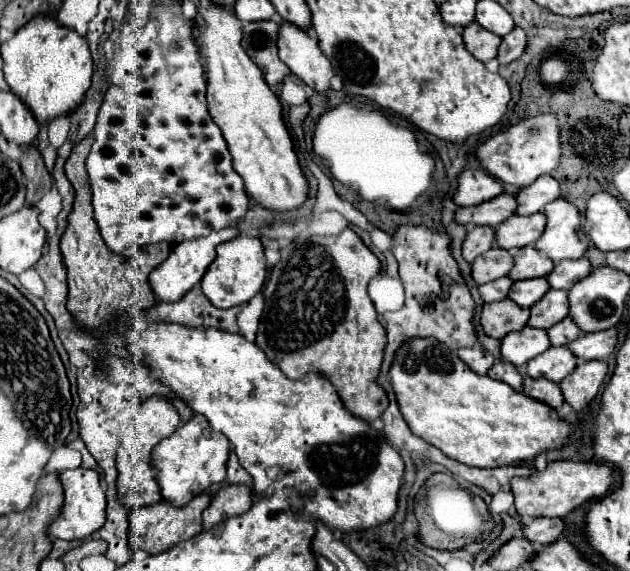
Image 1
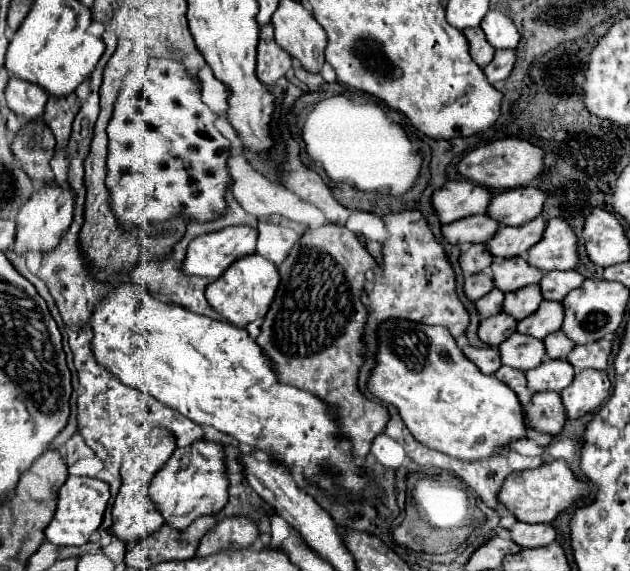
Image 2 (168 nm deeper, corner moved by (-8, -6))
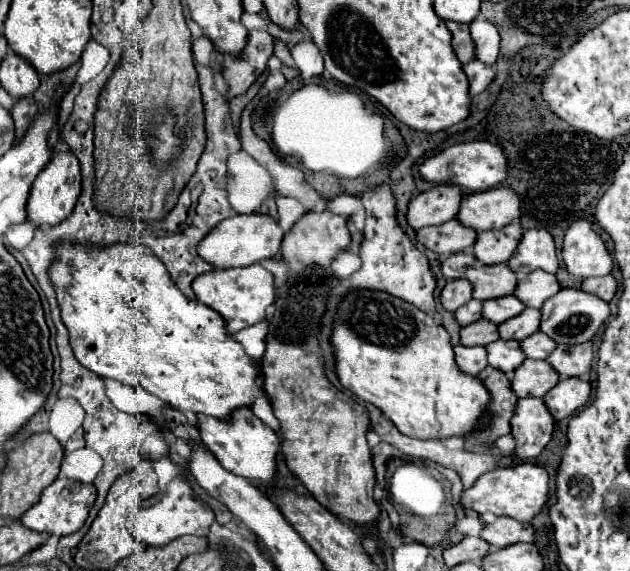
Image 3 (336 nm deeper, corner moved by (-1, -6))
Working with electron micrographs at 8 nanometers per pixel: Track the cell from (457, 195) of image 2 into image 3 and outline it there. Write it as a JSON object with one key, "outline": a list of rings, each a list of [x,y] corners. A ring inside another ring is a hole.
{"outline":[[[434,186],[410,200],[406,220],[414,230],[444,224],[454,218],[456,210],[460,208],[460,198],[462,194],[456,186]]]}

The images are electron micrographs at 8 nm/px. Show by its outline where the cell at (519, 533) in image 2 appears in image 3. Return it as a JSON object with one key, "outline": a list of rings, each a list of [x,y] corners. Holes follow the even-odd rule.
{"outline":[[[500,516],[482,528],[480,538],[486,540],[492,548],[504,548],[518,542],[534,542],[534,528],[514,518]]]}

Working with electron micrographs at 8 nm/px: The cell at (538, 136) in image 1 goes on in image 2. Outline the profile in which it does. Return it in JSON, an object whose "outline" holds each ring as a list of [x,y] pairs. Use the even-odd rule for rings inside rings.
{"outline":[[[503,138],[491,144],[479,146],[465,154],[465,158],[457,164],[457,170],[469,178],[471,182],[483,184],[491,190],[509,190],[509,188],[523,188],[531,180],[539,178],[545,168],[545,154],[543,148],[531,144],[529,140],[521,138]]]}

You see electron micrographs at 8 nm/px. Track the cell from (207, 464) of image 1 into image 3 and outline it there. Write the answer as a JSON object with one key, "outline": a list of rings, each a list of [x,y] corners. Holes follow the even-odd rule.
{"outline":[[[176,478],[168,484],[166,494],[156,494],[144,500],[132,520],[132,534],[144,546],[164,546],[180,536],[208,536],[208,528],[214,522],[214,512],[196,502],[196,494],[186,478]]]}

